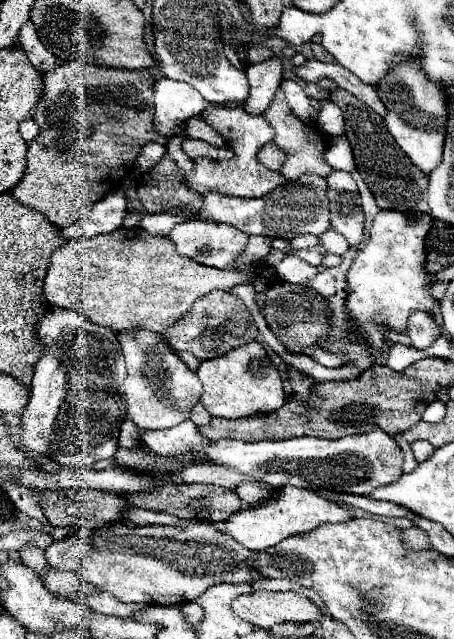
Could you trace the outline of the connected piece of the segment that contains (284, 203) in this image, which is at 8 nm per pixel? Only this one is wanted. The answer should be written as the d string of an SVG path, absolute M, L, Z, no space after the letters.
M304 176L304 180L290 182L272 190L262 198L238 198L238 196L222 196L218 192L206 192L204 208L198 212L200 220L224 222L246 234L270 236L292 240L296 234L316 234L322 236L330 228L330 212L326 198L326 182L318 176Z

